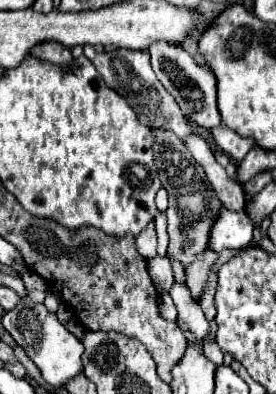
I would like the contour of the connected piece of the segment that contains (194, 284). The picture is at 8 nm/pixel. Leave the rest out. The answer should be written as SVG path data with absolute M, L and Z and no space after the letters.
M210 252L202 258L198 258L194 264L190 264L190 268L186 270L186 282L188 282L188 290L192 292L192 298L198 300L202 288L204 288L204 282L206 282L206 276L208 276L208 270L212 266L212 262L216 260L216 252Z

